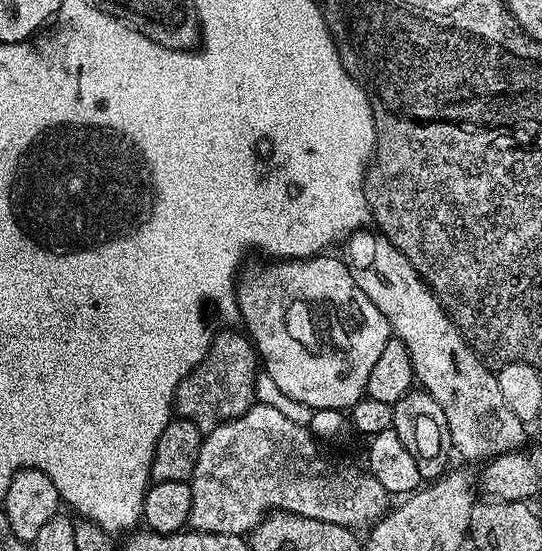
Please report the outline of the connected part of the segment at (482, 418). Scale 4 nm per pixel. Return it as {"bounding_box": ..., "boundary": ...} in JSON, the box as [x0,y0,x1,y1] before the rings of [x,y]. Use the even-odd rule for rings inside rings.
{"bounding_box":[343,228,526,464],"boundary":[[[362,228],[348,235],[344,239],[344,246],[343,261],[355,284],[359,284],[359,288],[367,292],[367,300],[371,300],[371,304],[375,304],[375,308],[383,312],[383,316],[389,321],[390,331],[407,348],[413,364],[414,379],[428,394],[435,396],[439,408],[443,408],[443,416],[447,416],[447,428],[451,428],[453,454],[466,458],[469,462],[485,464],[501,454],[520,451],[524,447],[521,445],[525,442],[526,423],[521,422],[519,416],[511,412],[511,408],[507,408],[496,373],[492,369],[489,371],[486,359],[469,347],[469,342],[457,329],[452,318],[446,314],[445,307],[441,305],[436,294],[421,279],[421,273],[409,263],[407,256],[403,256],[403,252],[395,248],[395,244],[391,244],[380,233],[369,228]]]}

